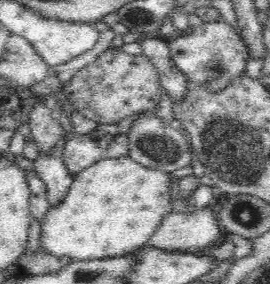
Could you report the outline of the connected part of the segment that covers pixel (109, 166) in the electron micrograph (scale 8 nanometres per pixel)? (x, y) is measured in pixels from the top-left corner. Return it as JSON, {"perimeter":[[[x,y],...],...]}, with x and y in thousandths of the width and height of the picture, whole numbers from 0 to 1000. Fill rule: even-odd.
{"perimeter":[[[474,546],[381,560],[370,570],[315,592],[274,623],[267,662],[259,665],[252,690],[230,715],[222,715],[222,732],[189,732],[185,754],[170,771],[170,789],[152,796],[159,813],[152,817],[148,852],[152,859],[163,859],[167,873],[178,873],[185,887],[219,894],[222,901],[270,901],[289,919],[348,915],[381,905],[437,905],[459,887],[481,887],[515,870],[548,863],[552,845],[578,827],[578,817],[585,817],[607,789],[615,789],[615,775],[644,754],[644,690],[637,690],[637,669],[644,669],[644,634],[667,627],[667,620],[667,606],[633,606],[607,592],[556,592],[552,585],[519,577]]]}

